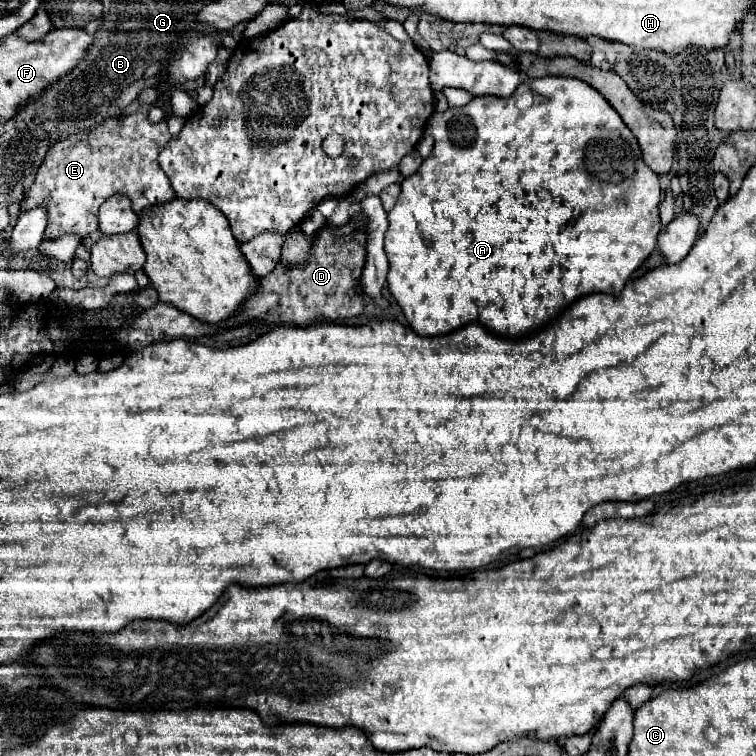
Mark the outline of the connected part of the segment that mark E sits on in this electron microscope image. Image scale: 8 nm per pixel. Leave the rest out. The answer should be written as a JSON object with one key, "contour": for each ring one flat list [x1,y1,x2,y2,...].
{"contour":[[140,107,130,115,108,117,94,129,68,135,48,149,34,185,20,201,20,211,46,207,46,239,58,239,68,233,84,239,98,229,98,207,112,195,126,195,136,213,144,207,166,203,174,199,174,189,158,165,158,153,170,137,166,121,152,123,148,119,148,107]]}

